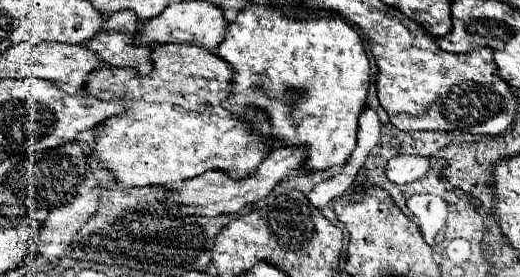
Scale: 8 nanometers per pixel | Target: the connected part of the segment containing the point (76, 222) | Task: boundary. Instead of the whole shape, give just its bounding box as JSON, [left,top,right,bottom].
[30,187,102,261]

